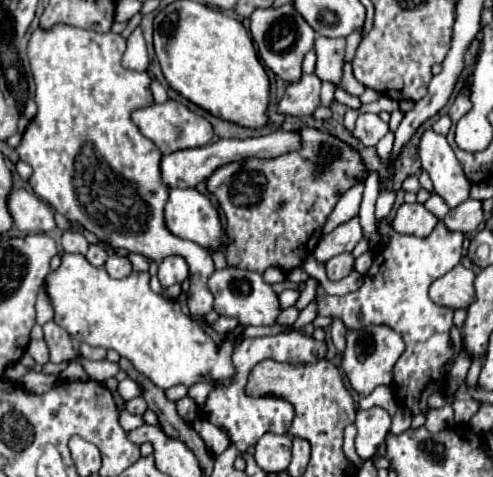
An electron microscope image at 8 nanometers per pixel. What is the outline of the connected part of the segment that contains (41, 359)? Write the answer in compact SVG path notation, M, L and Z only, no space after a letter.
M40 339L40 341L30 341L30 343L28 343L28 353L34 357L34 361L36 361L38 365L48 363L48 359L50 359L50 353L48 353L48 347L46 347L46 341L44 341L44 339Z

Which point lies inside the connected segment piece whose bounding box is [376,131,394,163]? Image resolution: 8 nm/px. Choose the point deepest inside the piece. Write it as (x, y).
(384, 147)

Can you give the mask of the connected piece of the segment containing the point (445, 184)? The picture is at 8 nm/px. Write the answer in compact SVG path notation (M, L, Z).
M428 129L422 135L418 153L422 169L430 175L434 191L444 199L444 203L456 207L464 202L470 193L470 181L466 179L462 165L458 163L446 137Z

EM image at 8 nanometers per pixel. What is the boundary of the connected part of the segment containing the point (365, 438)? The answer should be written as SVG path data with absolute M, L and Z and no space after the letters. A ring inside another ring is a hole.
M382 407L358 409L356 427L356 453L362 459L370 459L376 453L378 443L382 443L390 431L390 415Z

